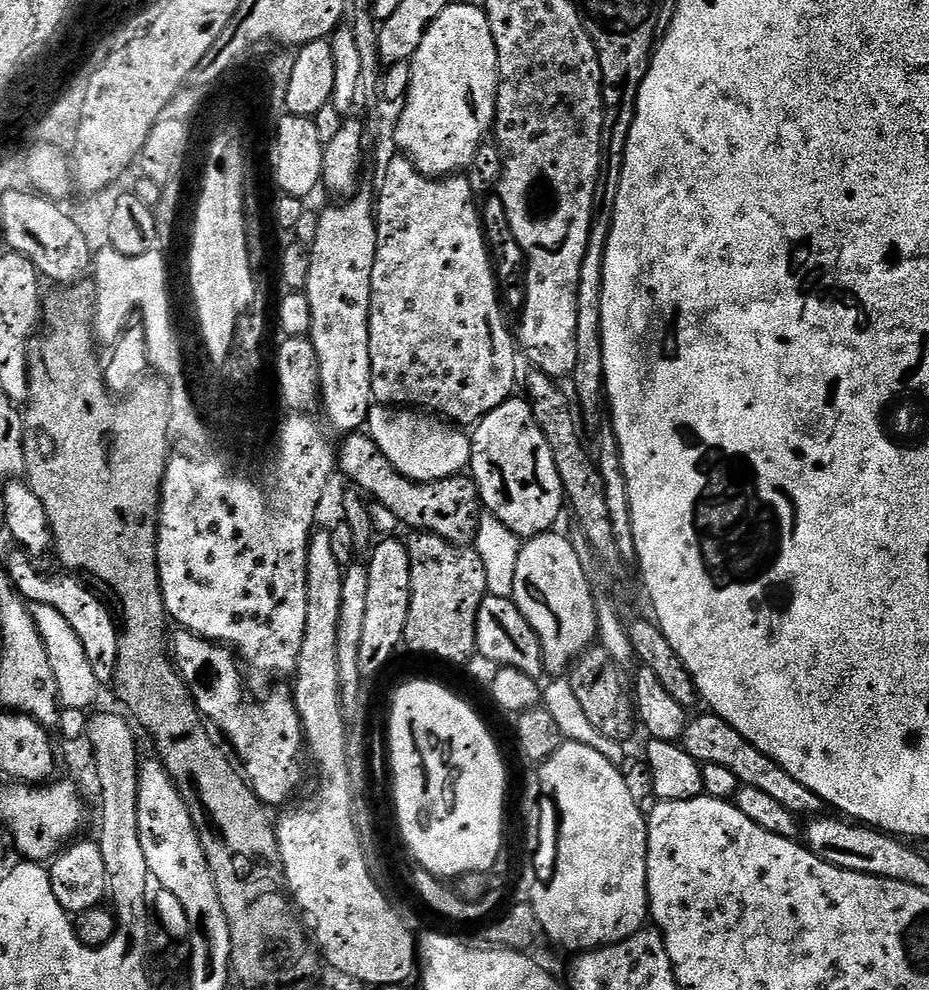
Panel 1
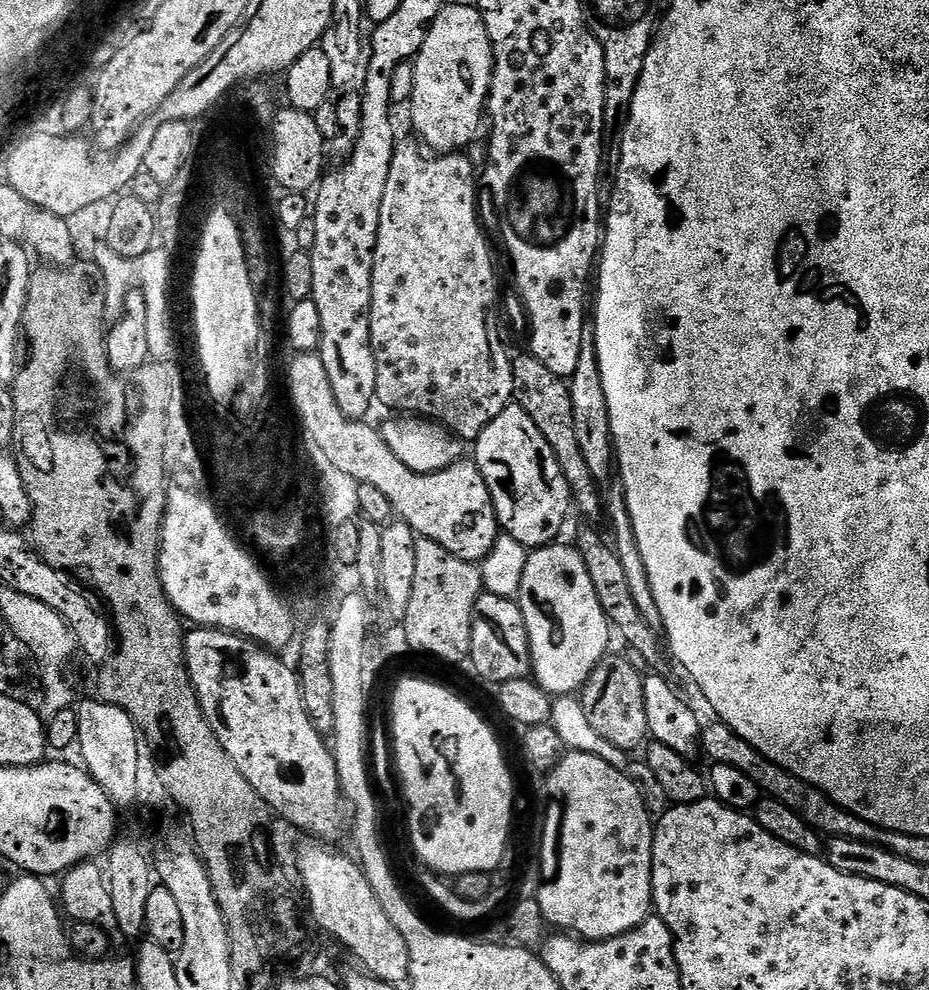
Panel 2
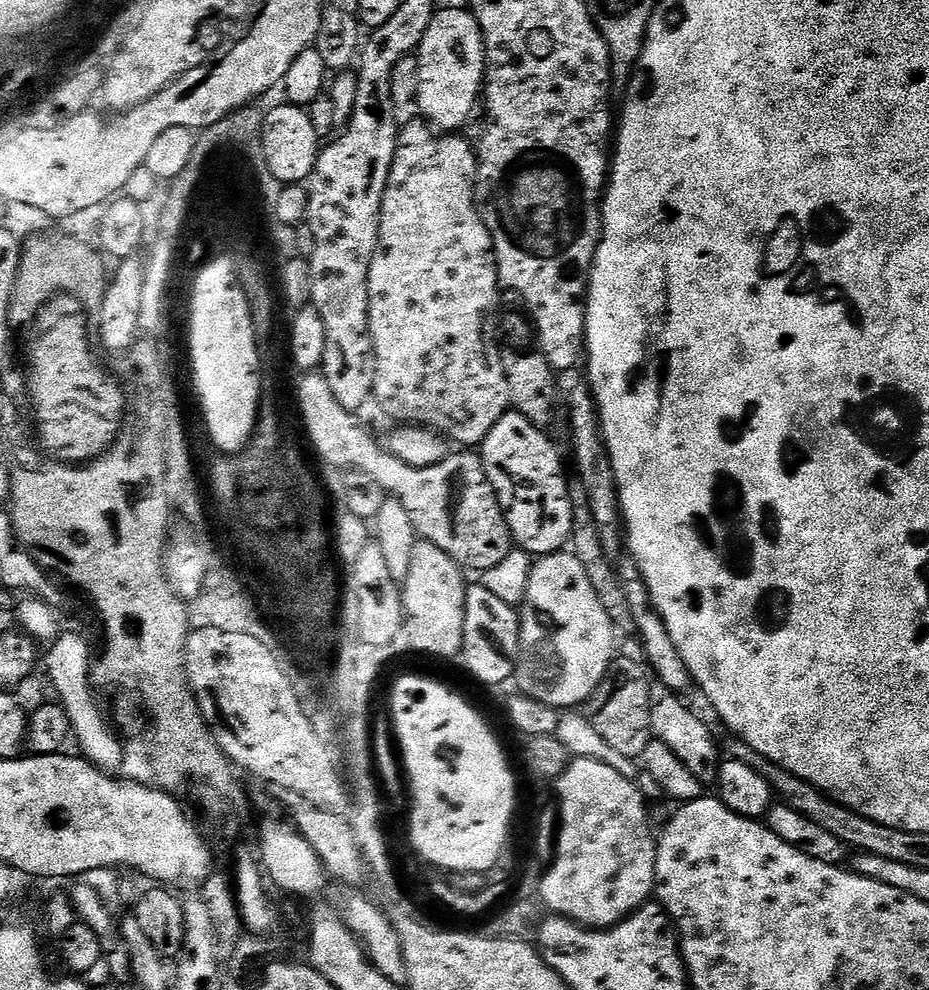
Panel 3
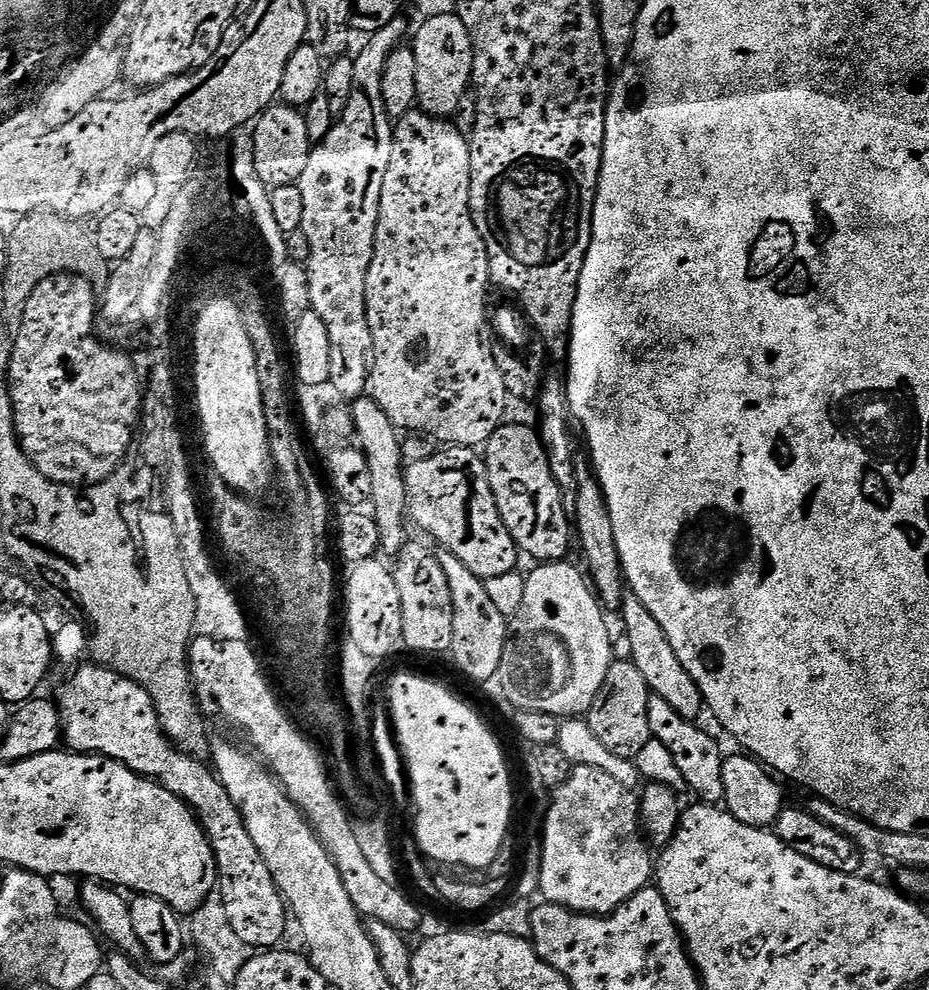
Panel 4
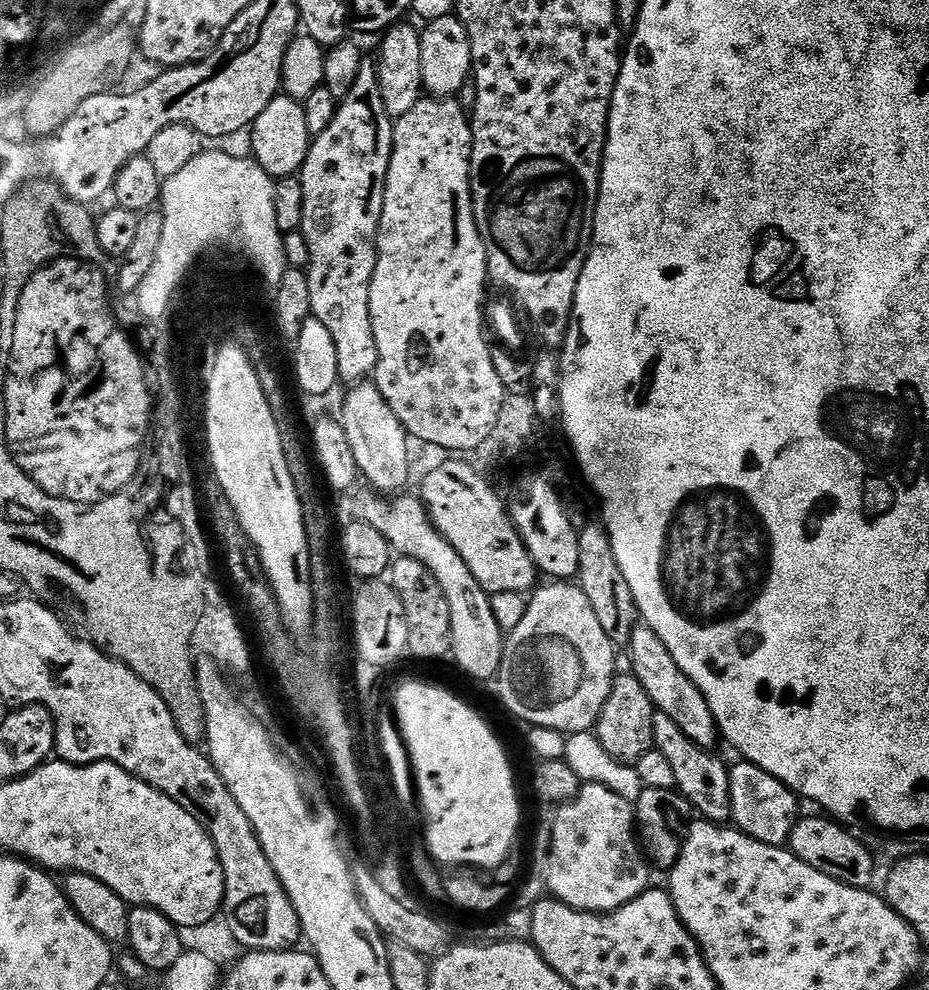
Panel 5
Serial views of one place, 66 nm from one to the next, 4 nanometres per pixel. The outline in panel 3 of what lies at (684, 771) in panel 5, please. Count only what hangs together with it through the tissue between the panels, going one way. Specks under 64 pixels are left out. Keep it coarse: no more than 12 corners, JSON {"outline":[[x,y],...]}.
{"outline":[[659,682],[650,726],[698,778],[715,785],[722,748],[707,722]]}

